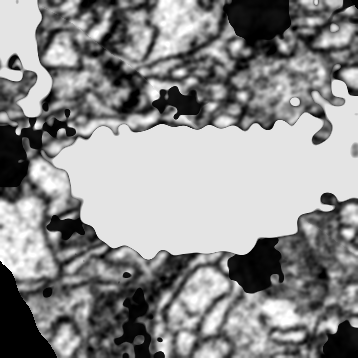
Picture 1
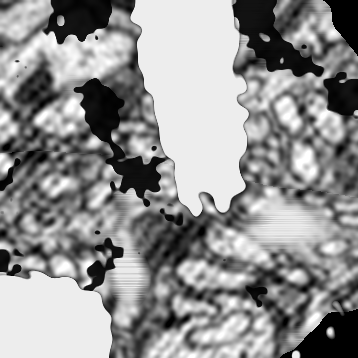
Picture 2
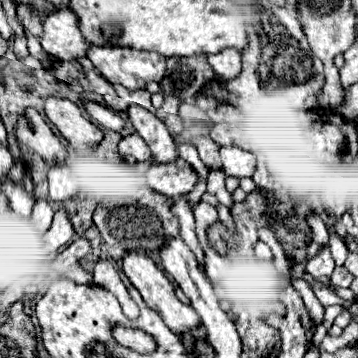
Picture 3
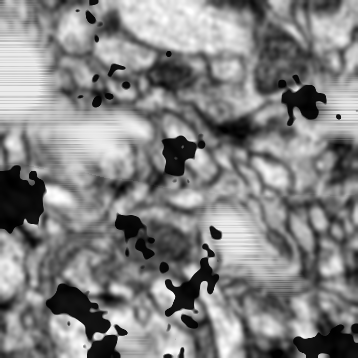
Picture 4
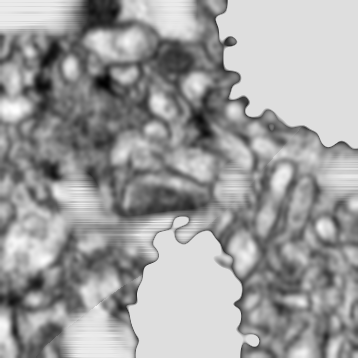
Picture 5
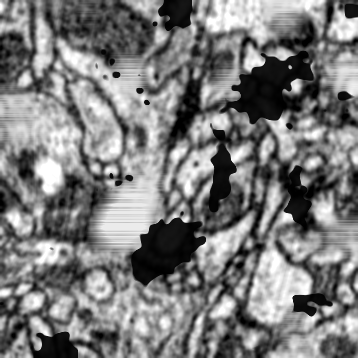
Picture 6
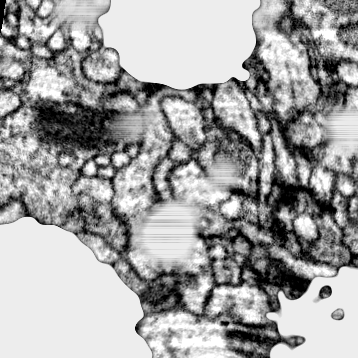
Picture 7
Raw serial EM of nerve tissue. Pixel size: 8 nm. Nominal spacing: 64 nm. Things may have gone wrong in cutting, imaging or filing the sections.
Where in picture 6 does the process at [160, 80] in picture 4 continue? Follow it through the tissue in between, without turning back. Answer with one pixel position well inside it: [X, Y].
[189, 46]

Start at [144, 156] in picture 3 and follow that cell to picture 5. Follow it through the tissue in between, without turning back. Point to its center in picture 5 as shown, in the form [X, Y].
[155, 129]

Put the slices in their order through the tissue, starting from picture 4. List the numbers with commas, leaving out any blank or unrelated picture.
4, 3, 2, 5, 7, 6, 1

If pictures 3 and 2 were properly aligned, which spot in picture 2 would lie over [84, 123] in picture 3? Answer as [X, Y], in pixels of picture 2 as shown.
[70, 184]

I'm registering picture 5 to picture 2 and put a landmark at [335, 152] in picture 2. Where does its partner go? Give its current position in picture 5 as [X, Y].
[286, 234]

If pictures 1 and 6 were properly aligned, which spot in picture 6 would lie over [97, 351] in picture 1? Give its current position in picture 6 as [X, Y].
[113, 2]

